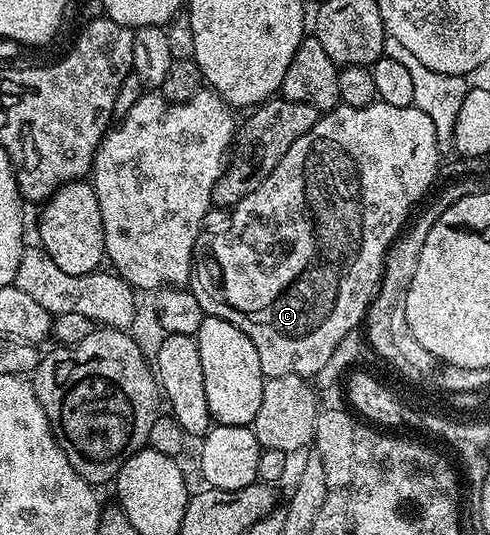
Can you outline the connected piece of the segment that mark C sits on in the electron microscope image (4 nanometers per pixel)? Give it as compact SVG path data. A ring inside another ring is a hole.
M380 100L373 102L367 108L351 108L337 105L334 110L322 113L318 117L315 128L311 128L275 164L271 176L251 192L242 202L232 207L229 218L229 227L222 234L217 234L213 242L199 244L193 249L193 266L189 269L187 289L199 300L202 315L227 320L227 324L235 324L239 332L243 332L255 344L255 352L259 352L259 368L263 368L266 378L275 376L299 376L306 380L312 379L327 364L331 352L335 352L335 344L347 336L347 332L357 330L365 321L365 314L377 295L381 283L381 273L385 263L385 253L394 238L401 233L410 217L409 209L424 196L437 174L437 141L435 140L435 124L417 106L407 108L394 108L391 104Z

